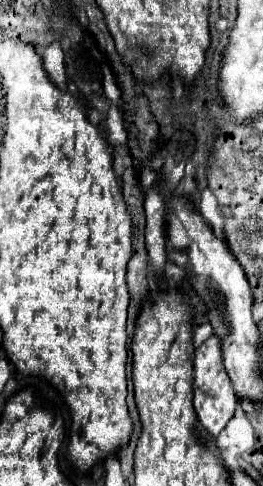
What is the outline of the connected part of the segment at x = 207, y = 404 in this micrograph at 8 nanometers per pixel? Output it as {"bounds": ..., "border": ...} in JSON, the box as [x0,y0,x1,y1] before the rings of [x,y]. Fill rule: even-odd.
{"bounds":[193,336,237,438],"border":[[[215,336],[205,340],[193,354],[193,408],[195,408],[199,424],[215,438],[227,426],[227,422],[233,418],[233,412],[237,408],[237,396],[235,396],[231,380],[223,368],[221,342]]]}

